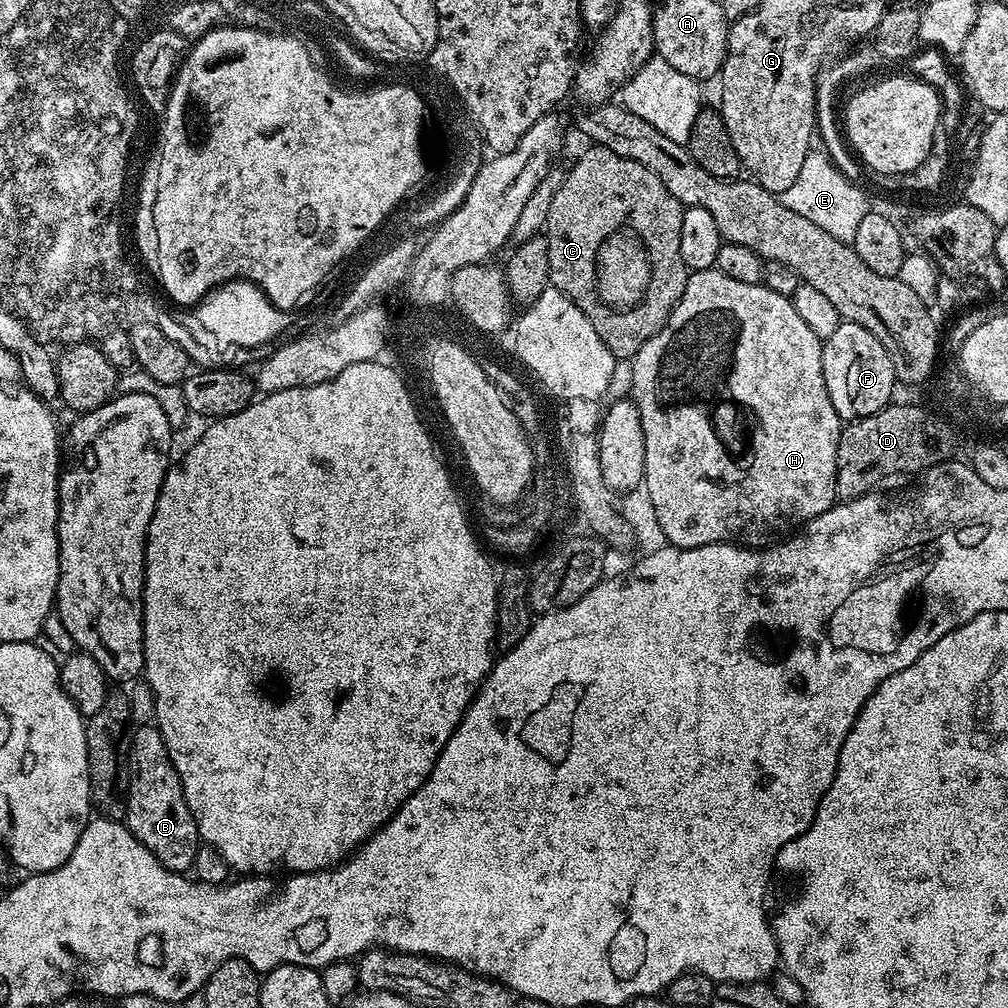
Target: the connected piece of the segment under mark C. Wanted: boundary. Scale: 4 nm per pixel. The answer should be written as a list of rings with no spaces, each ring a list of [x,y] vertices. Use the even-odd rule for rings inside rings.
[[[592,146],[588,149],[590,149],[589,152],[582,153],[577,158],[576,165],[569,172],[567,170],[561,182],[561,188],[554,194],[554,200],[550,205],[549,216],[558,216],[558,218],[548,218],[547,224],[556,224],[556,226],[546,226],[549,250],[548,283],[568,296],[584,312],[586,318],[593,324],[599,338],[612,351],[617,361],[628,362],[638,354],[638,350],[642,350],[642,346],[646,346],[646,342],[650,342],[650,338],[654,338],[668,325],[670,314],[678,306],[688,285],[690,273],[682,262],[682,218],[685,207],[678,202],[678,199],[674,198],[674,195],[670,194],[670,190],[666,190],[658,177],[655,177],[646,166],[630,161],[629,158],[619,157],[618,154],[614,154],[604,147]],[[596,192],[598,194],[604,194],[604,192],[620,194],[618,198],[630,198],[632,204],[636,198],[636,204],[638,204],[636,208],[640,208],[640,204],[642,204],[642,216],[634,216],[634,208],[626,216],[586,216],[590,196],[594,196]],[[616,220],[622,220],[622,222],[636,220],[636,236],[646,248],[646,278],[650,282],[646,302],[644,302],[644,308],[640,308],[640,312],[631,311],[628,316],[612,316],[611,311],[604,312],[604,308],[600,304],[596,304],[596,299],[593,297],[593,286],[590,283],[591,280],[620,280],[618,270],[614,272],[614,268],[612,268],[612,250],[610,250],[612,246],[610,244],[608,244],[608,254],[606,254],[610,258],[600,260],[600,264],[594,264],[594,242],[598,242],[594,238],[606,234],[608,224],[614,224]],[[594,224],[600,224],[604,230],[588,230],[586,228],[586,226],[594,226]]]

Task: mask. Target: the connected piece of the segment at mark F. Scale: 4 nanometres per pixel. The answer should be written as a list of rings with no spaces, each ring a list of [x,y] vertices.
[[[842,322],[838,326],[838,330],[834,330],[834,334],[830,334],[828,340],[823,341],[824,349],[822,350],[822,374],[826,378],[826,390],[830,394],[830,402],[834,402],[834,410],[840,415],[841,421],[851,422],[854,420],[861,420],[863,416],[869,416],[875,412],[880,412],[887,408],[890,401],[893,399],[892,387],[897,387],[898,381],[896,378],[896,371],[892,365],[892,358],[888,351],[882,346],[882,342],[874,334],[870,334],[870,330],[866,330],[862,326],[851,322]]]

